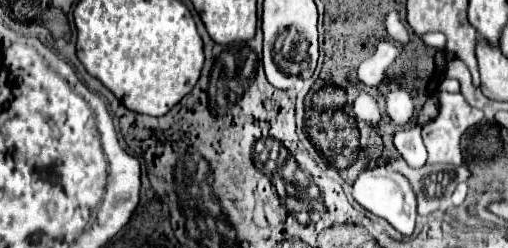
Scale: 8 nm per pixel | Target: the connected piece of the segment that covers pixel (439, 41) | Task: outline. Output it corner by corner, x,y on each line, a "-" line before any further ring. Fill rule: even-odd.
428,32
428,34
422,34
420,38
426,46
434,46
434,48
440,48
440,50
444,48
444,42
446,42
444,34
438,34
438,32

